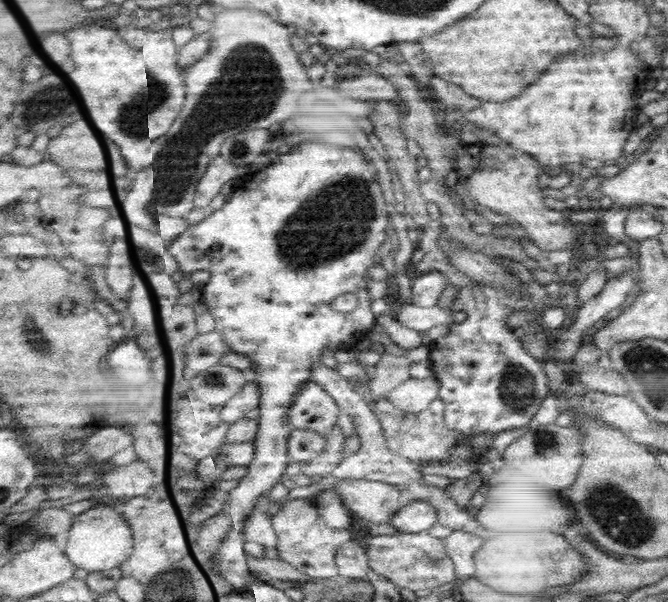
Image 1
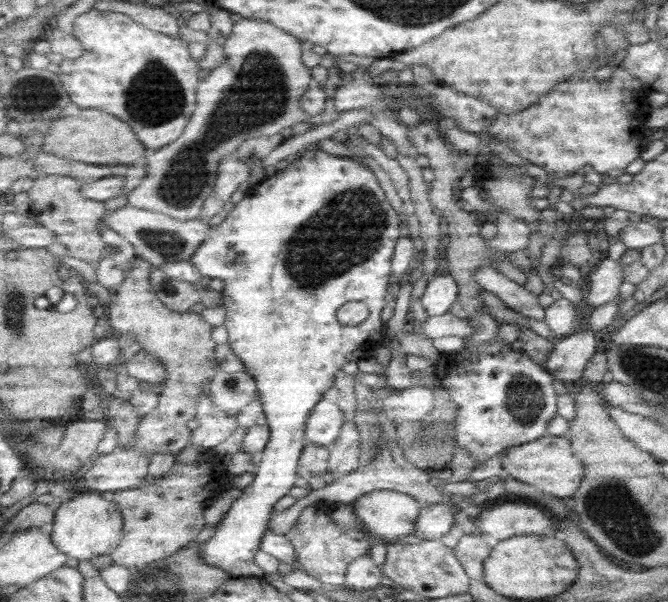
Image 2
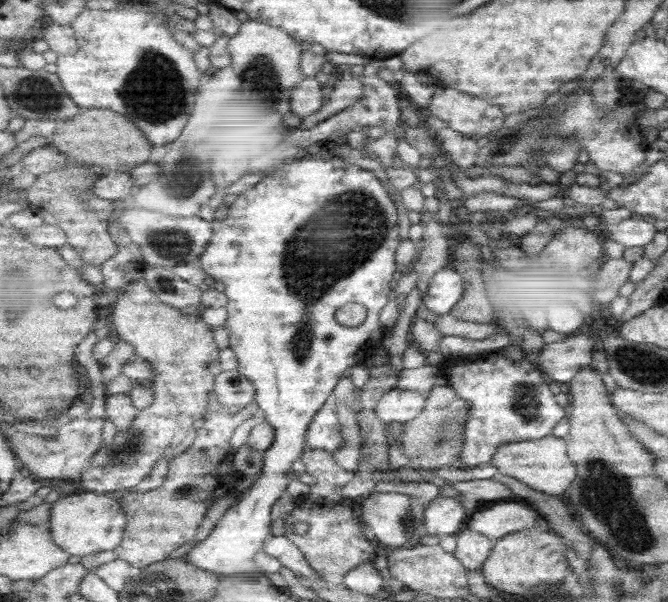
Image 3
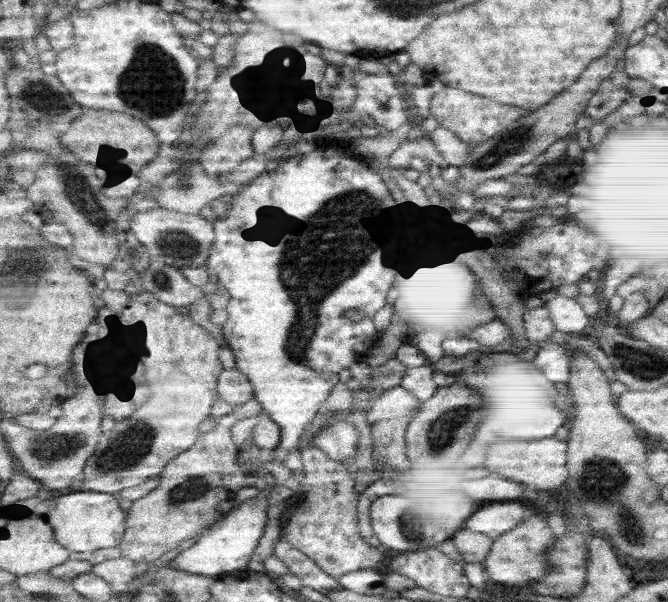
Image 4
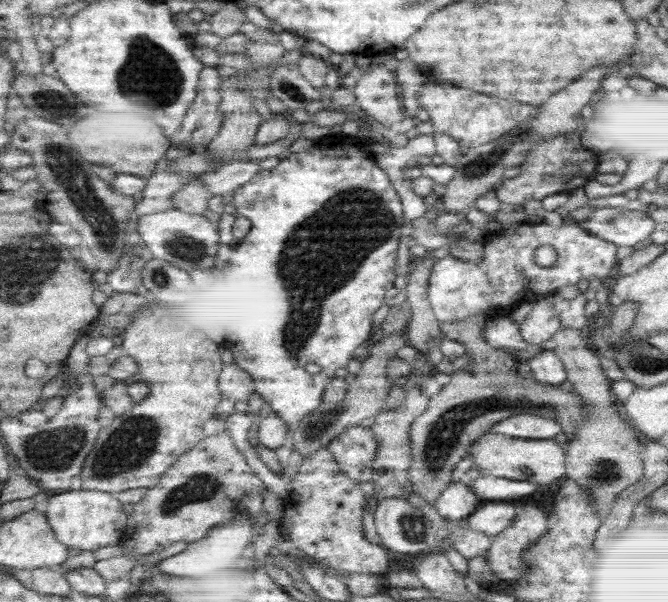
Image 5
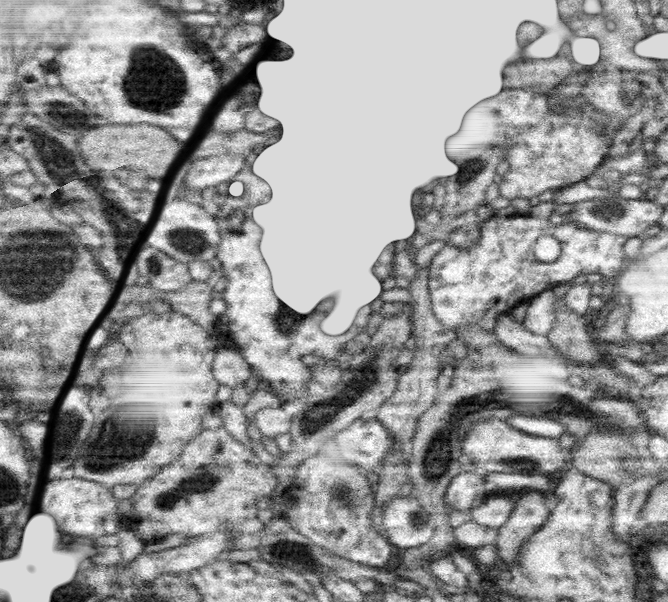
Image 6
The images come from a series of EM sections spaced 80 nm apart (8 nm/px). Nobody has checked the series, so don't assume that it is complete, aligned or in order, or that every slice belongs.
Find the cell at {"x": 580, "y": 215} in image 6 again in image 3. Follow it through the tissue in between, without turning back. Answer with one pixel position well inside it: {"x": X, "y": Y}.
{"x": 635, "y": 232}

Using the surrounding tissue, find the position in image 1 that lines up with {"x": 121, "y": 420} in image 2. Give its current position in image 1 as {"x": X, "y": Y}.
{"x": 138, "y": 426}

